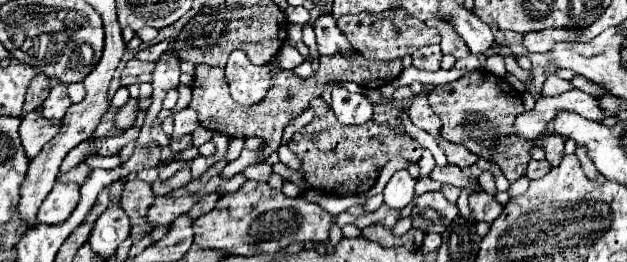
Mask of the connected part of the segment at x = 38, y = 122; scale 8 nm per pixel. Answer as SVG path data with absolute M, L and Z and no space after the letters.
M28 113L22 117L22 123L20 123L20 139L22 139L22 147L26 151L26 157L28 159L34 159L42 145L48 143L56 133L58 133L60 125L50 125L40 113Z

